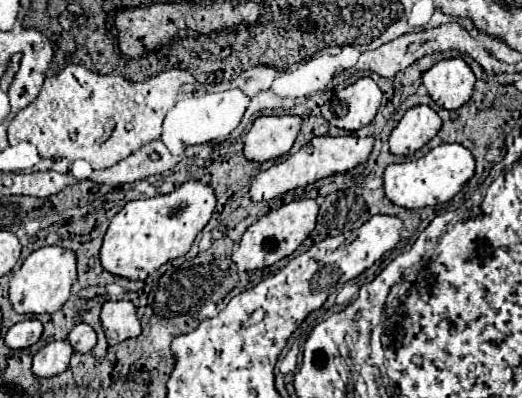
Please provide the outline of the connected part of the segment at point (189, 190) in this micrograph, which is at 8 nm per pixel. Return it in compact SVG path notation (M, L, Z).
M187 181L169 195L129 201L111 219L111 225L103 237L103 247L99 255L103 269L131 281L143 281L163 263L183 257L191 249L195 237L211 219L213 209L213 189L199 181Z

